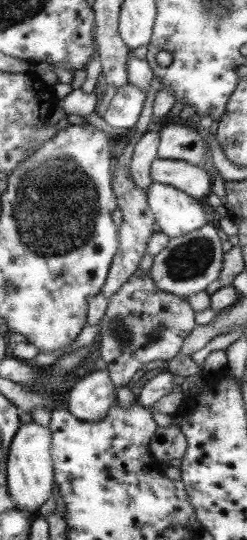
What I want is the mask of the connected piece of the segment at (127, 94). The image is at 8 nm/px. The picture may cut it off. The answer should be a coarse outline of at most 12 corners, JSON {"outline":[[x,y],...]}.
{"outline":[[139,86],[117,88],[103,113],[109,127],[131,132],[146,93]]}

